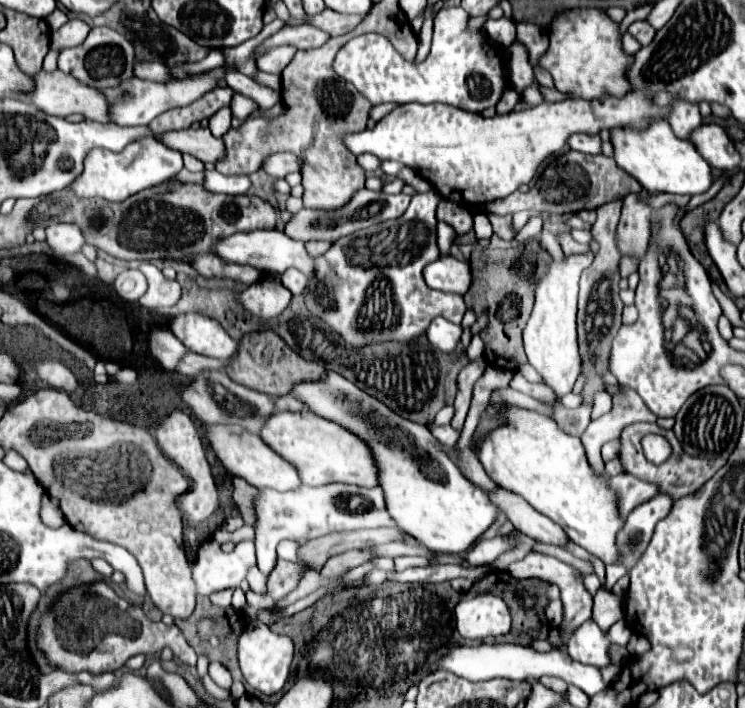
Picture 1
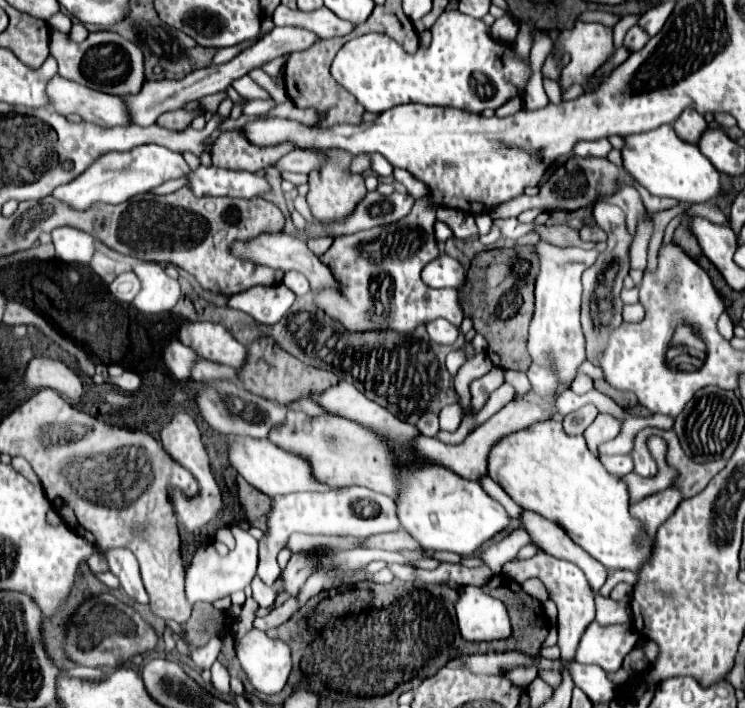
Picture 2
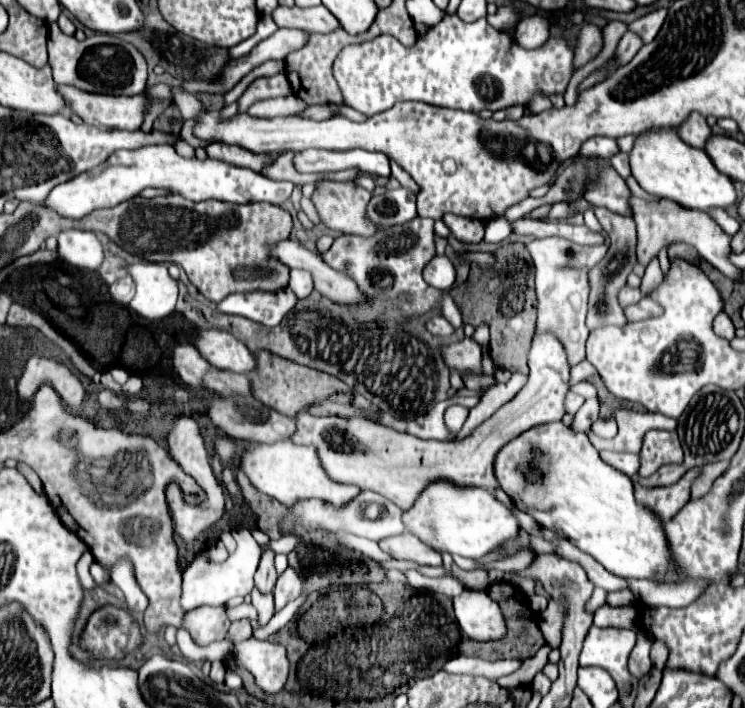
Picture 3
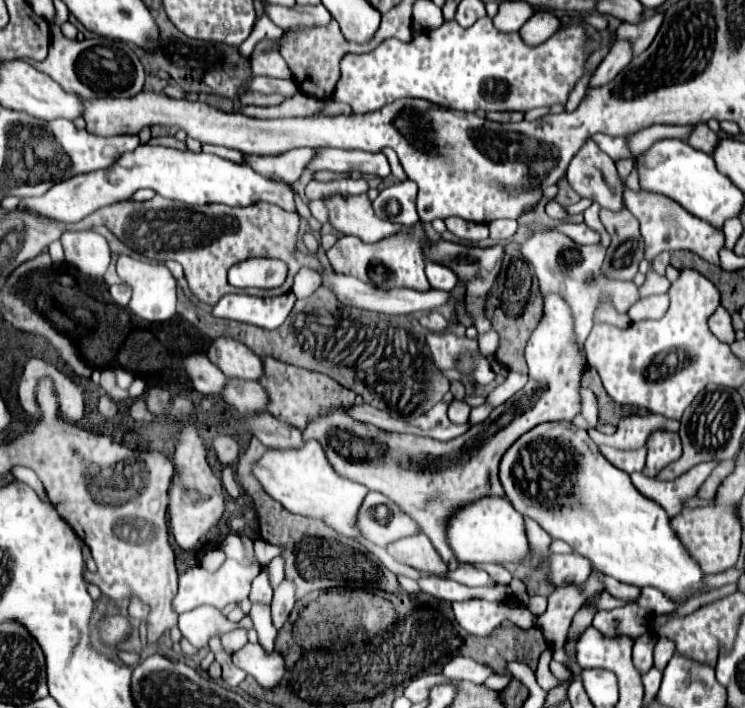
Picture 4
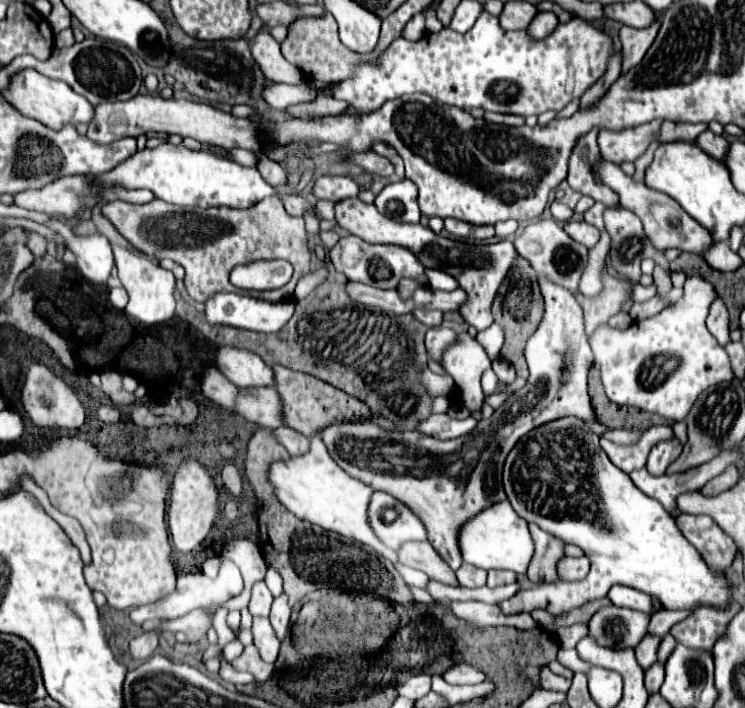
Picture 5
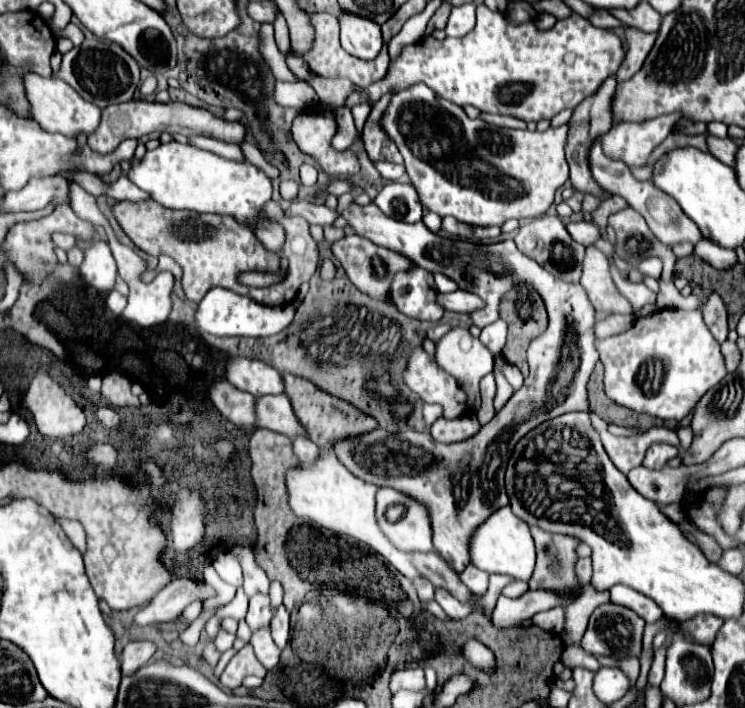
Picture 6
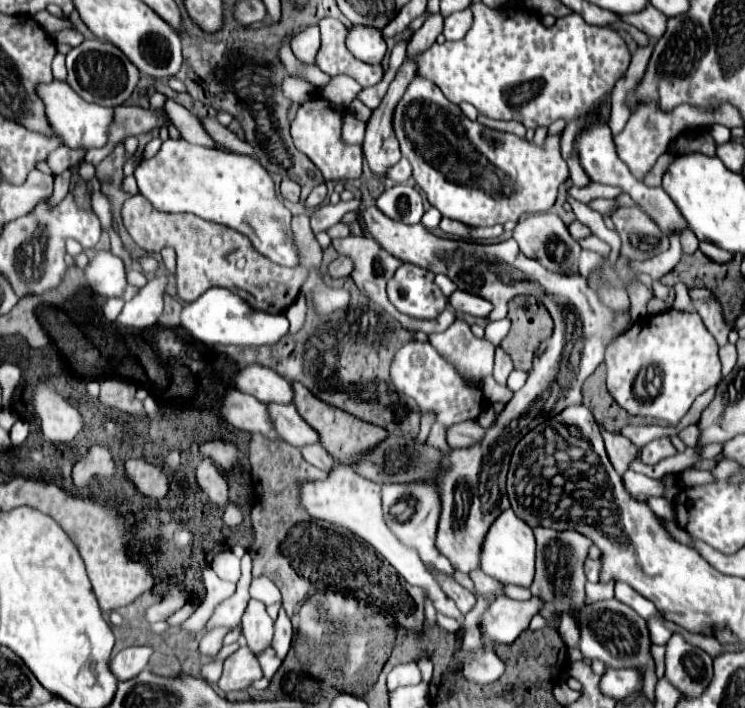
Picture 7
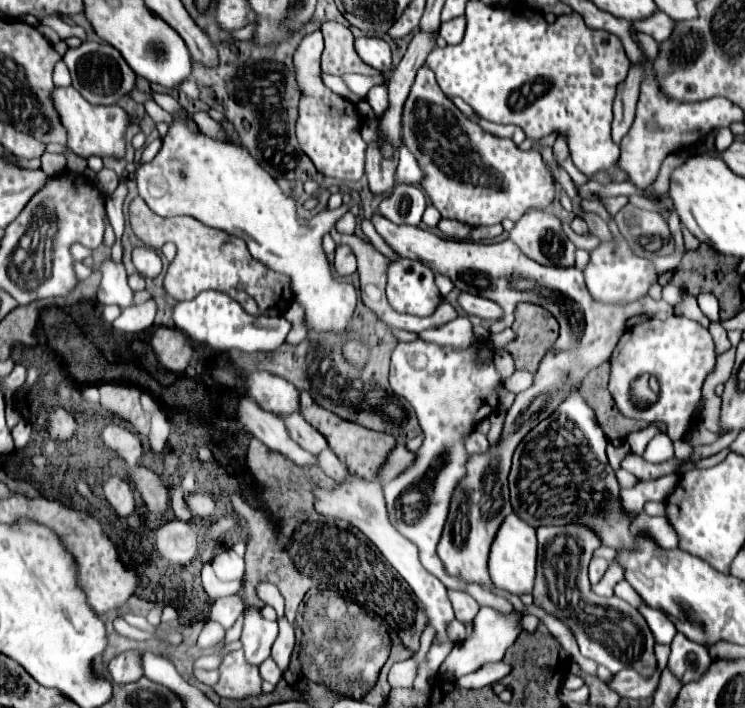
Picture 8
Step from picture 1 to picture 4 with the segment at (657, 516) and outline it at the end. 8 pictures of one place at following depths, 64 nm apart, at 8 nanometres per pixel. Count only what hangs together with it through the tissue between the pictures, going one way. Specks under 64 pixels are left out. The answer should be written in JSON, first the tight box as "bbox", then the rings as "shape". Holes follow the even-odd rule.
{"bbox":[630,460,718,516],"shape":[[[714,460],[698,464],[698,466],[690,468],[686,474],[678,476],[676,480],[658,480],[658,478],[650,478],[642,472],[634,472],[634,474],[630,474],[630,478],[640,494],[658,502],[666,510],[668,516],[676,516],[682,510],[682,502],[698,492],[698,488],[704,484],[704,480],[710,476],[710,472],[716,466],[718,466],[718,462],[714,462]]]}

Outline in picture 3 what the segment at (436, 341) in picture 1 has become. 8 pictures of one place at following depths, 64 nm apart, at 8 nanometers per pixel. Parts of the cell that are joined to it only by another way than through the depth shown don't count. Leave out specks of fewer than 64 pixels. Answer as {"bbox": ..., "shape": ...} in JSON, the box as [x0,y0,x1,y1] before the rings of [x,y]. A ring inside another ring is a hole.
{"bbox":[426,316,454,336],"shape":[[[432,316],[432,318],[428,318],[426,320],[426,328],[434,334],[434,336],[450,336],[452,332],[454,332],[454,328],[450,326],[450,322],[446,320],[446,318],[442,318],[442,316]]]}

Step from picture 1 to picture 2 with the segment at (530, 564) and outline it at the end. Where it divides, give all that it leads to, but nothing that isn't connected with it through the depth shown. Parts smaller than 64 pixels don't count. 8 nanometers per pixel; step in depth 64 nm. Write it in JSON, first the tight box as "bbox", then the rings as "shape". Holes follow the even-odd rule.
{"bbox":[502,552,594,662],"shape":[[[538,552],[534,558],[518,562],[512,560],[502,566],[502,572],[514,578],[516,582],[524,582],[528,578],[540,578],[542,584],[546,586],[550,600],[558,606],[558,648],[562,650],[562,660],[564,662],[574,662],[578,642],[582,634],[586,632],[588,624],[594,620],[594,592],[584,576],[584,572],[566,560],[558,560],[546,552]]]}

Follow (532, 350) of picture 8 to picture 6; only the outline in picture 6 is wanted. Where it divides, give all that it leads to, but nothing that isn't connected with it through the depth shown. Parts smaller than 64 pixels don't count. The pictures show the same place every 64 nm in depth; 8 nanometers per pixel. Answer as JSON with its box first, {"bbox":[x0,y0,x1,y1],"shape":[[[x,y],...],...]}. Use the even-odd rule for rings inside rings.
{"bbox":[500,286,548,376],"shape":[[[514,286],[500,304],[500,318],[508,322],[508,342],[502,356],[526,376],[526,350],[530,340],[540,336],[548,322],[544,302],[530,286]]]}

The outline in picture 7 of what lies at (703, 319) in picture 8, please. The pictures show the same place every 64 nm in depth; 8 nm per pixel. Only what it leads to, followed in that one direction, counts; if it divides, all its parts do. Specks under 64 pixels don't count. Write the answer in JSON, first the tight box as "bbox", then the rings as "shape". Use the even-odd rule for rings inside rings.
{"bbox":[673,283,693,313],"shape":[[[678,283],[674,286],[676,298],[674,301],[673,308],[678,311],[683,311],[687,313],[693,313],[693,305],[691,303],[691,298],[688,293],[688,288],[683,283]]]}

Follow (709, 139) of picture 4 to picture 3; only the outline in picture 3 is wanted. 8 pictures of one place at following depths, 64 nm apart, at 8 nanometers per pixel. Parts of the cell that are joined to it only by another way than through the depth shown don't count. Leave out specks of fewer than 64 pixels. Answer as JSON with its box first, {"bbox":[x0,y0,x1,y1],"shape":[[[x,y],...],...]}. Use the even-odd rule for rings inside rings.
{"bbox":[678,112,712,150],"shape":[[[694,112],[694,114],[678,128],[678,134],[680,134],[680,138],[682,138],[686,144],[704,150],[708,138],[712,136],[712,130],[710,130],[710,126],[706,124],[706,118],[702,118],[702,116],[698,116],[698,114]]]}

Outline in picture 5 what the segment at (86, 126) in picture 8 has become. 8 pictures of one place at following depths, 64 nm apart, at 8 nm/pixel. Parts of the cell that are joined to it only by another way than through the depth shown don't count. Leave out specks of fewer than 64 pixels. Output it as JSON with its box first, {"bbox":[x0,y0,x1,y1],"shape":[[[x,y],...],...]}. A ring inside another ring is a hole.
{"bbox":[2,68,94,128],"shape":[[[26,68],[20,74],[16,74],[10,82],[10,86],[6,90],[2,90],[2,96],[14,106],[18,108],[24,116],[34,118],[38,122],[42,122],[48,128],[64,128],[66,124],[78,126],[80,122],[90,124],[94,118],[94,106],[88,104],[86,98],[78,96],[74,90],[68,88],[68,84],[60,82],[60,80],[50,80],[48,76],[42,76],[40,72]]]}

